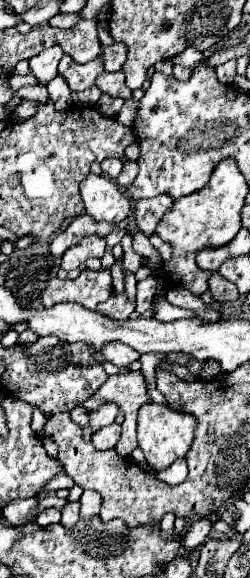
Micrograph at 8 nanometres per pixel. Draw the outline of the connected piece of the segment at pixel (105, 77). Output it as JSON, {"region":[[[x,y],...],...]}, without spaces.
{"region":[[[119,70],[119,72],[103,72],[99,78],[97,78],[97,86],[103,94],[109,94],[113,98],[133,98],[133,92],[127,88],[125,84],[125,74]]]}

